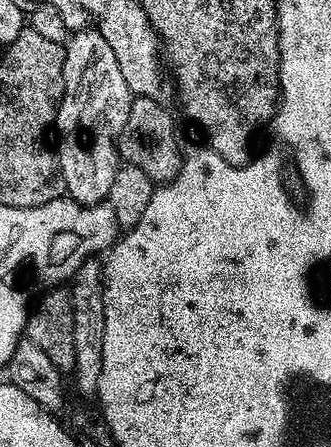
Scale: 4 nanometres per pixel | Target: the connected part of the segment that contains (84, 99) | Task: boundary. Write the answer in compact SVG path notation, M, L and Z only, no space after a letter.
M84 28L70 35L65 46L63 78L64 96L57 111L55 132L58 132L59 138L57 144L55 140L55 151L60 162L65 190L70 200L78 200L80 204L86 206L100 204L108 201L111 185L121 165L116 138L130 117L130 106L134 97L121 75L114 51L97 28Z

